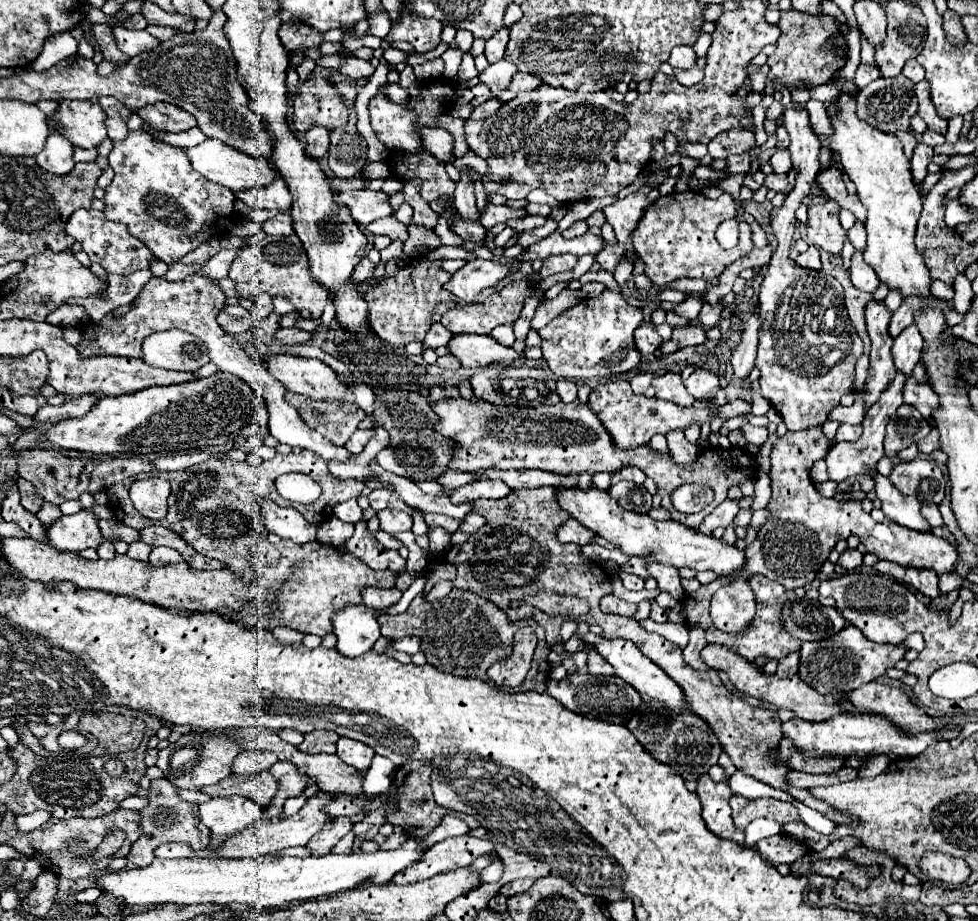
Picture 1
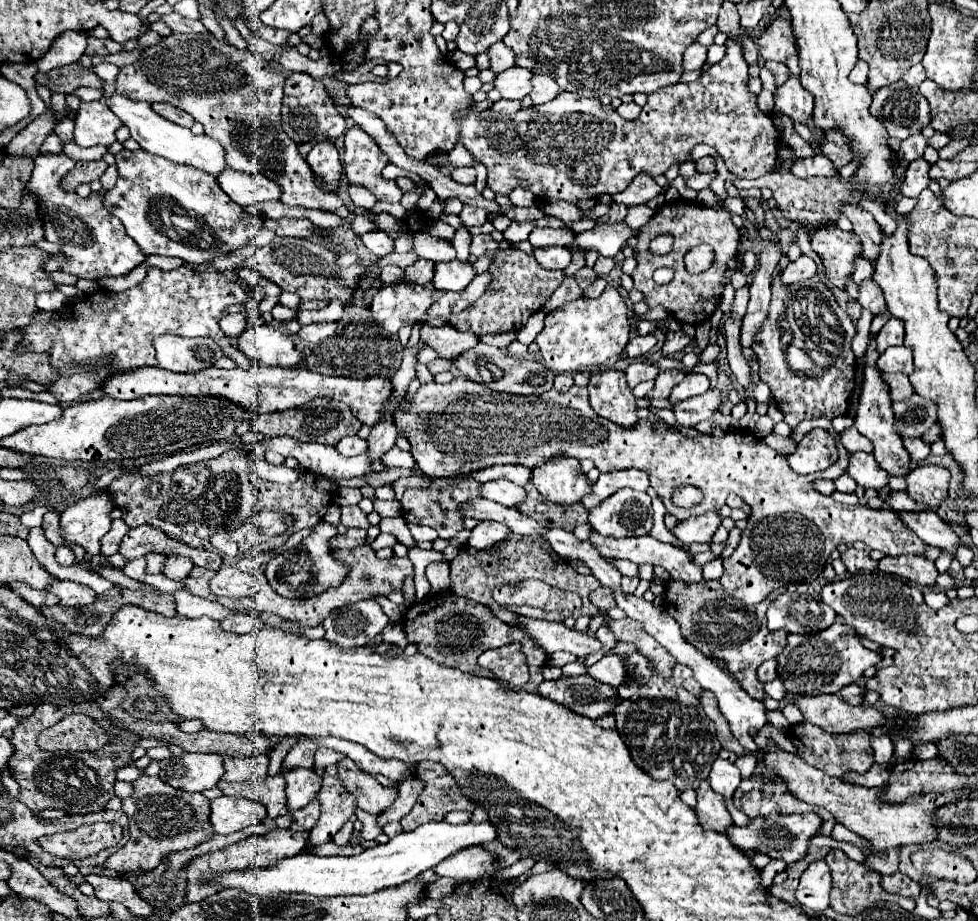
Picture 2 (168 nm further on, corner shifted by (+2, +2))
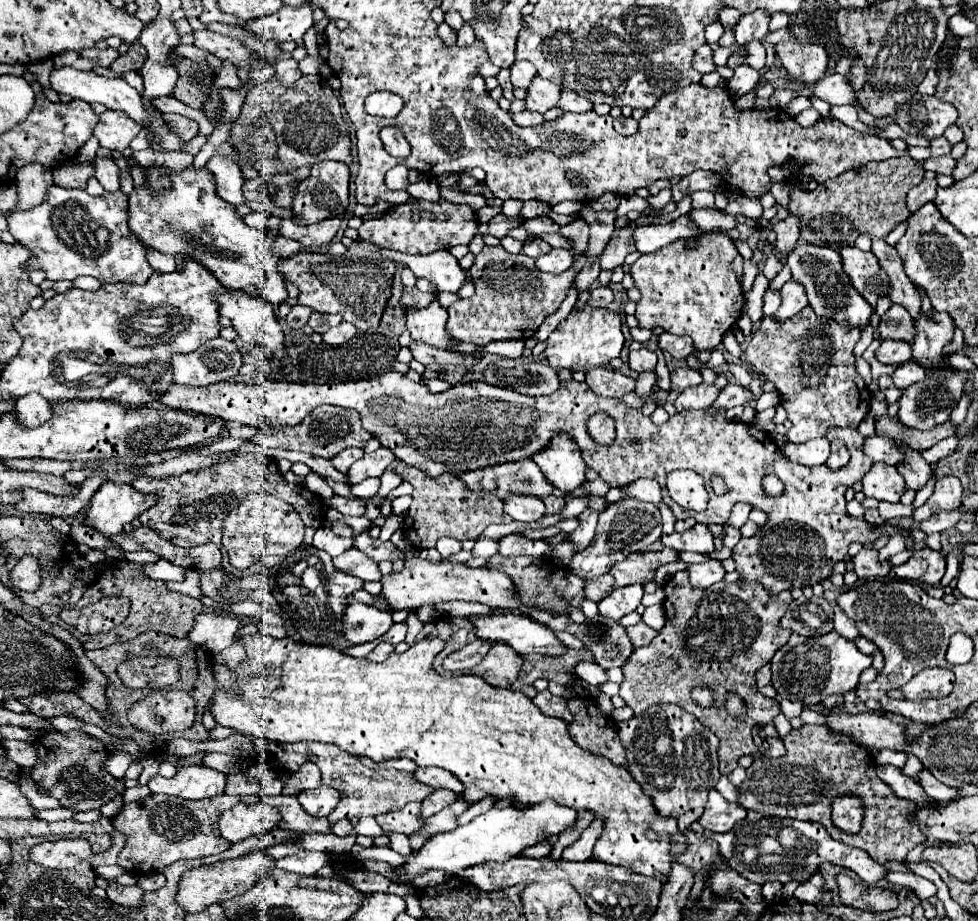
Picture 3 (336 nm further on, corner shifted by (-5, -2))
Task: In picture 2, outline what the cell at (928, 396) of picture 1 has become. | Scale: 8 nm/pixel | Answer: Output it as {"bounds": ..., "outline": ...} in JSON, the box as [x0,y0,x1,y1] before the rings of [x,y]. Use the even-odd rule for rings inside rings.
{"bounds":[883,373,915,401],"outline":[[[883,373],[883,381],[889,385],[889,391],[891,391],[891,399],[893,399],[893,401],[903,401],[903,399],[907,399],[909,395],[915,393],[909,377],[903,375],[903,373],[895,373],[895,375],[893,375],[893,373],[891,373],[891,375]]]}

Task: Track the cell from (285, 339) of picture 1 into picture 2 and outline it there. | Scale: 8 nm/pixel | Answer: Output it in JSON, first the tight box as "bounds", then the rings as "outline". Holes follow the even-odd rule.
{"bounds":[297,323,337,343],"outline":[[[313,323],[313,325],[301,327],[301,331],[299,331],[297,337],[303,339],[303,341],[319,343],[319,341],[331,337],[335,333],[335,329],[337,329],[337,323]]]}

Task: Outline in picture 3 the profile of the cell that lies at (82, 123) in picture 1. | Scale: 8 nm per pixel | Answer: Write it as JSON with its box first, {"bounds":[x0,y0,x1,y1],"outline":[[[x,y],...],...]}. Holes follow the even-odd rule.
{"bounds":[92,111,142,151],"outline":[[[104,111],[92,131],[92,135],[100,141],[100,147],[124,151],[128,143],[142,131],[138,123],[134,123],[122,111]]]}

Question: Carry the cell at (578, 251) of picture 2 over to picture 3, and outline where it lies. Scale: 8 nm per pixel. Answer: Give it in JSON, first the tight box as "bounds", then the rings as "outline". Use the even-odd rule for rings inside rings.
{"bounds":[560,217,588,255],"outline":[[[578,217],[574,223],[562,225],[560,235],[570,239],[570,245],[574,249],[574,253],[578,253],[578,255],[586,253],[586,249],[588,249],[588,225],[586,225],[584,219]]]}

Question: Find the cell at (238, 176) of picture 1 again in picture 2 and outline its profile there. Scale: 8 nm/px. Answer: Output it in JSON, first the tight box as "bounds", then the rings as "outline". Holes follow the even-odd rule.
{"bounds":[105,93,225,175],"outline":[[[113,93],[109,97],[105,97],[105,103],[111,107],[111,111],[131,129],[131,137],[141,145],[141,149],[153,153],[153,155],[161,155],[165,159],[171,159],[175,163],[183,163],[183,165],[193,165],[197,169],[203,169],[211,175],[217,175],[219,171],[225,169],[225,153],[223,153],[223,147],[207,137],[207,135],[193,135],[191,129],[187,127],[179,127],[167,119],[163,119],[161,115],[157,115],[153,109],[151,109],[151,103],[141,103],[141,101],[133,101],[133,99],[127,99],[127,95],[119,95],[119,93]]]}

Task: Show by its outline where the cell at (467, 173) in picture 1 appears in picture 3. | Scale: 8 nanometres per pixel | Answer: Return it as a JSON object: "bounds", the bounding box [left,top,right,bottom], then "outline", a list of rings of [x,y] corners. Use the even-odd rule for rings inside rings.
{"bounds":[488,213,520,239],"outline":[[[498,213],[496,217],[492,217],[488,221],[488,235],[494,235],[498,239],[506,237],[506,233],[512,229],[512,227],[518,227],[520,225],[520,217],[506,217],[504,213]]]}

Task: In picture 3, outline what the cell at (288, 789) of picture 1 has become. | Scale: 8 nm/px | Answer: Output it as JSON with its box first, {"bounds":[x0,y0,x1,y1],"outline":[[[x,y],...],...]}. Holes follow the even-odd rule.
{"bounds":[298,785,340,817],"outline":[[[318,785],[316,789],[306,789],[298,793],[300,805],[314,817],[328,817],[330,811],[338,805],[340,793],[328,785]]]}

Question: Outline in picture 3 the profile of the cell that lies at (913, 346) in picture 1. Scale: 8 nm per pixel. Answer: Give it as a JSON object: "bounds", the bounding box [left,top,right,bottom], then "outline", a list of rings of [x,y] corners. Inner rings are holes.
{"bounds":[892,359,926,389],"outline":[[[910,359],[910,361],[906,361],[906,363],[902,363],[902,365],[896,367],[896,371],[894,371],[894,375],[892,375],[892,381],[894,381],[896,387],[906,389],[906,387],[922,381],[924,377],[926,377],[924,369],[922,369],[914,359]]]}

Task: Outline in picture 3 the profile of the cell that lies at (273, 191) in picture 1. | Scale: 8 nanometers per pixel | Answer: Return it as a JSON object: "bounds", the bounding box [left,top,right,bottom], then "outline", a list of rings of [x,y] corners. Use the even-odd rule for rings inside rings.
{"bounds":[206,155,246,207],"outline":[[[214,155],[206,163],[206,167],[214,173],[218,195],[222,199],[226,199],[234,207],[246,203],[246,197],[244,197],[244,191],[242,191],[246,179],[244,179],[240,167],[234,161],[230,161],[226,157],[220,157],[220,155]]]}

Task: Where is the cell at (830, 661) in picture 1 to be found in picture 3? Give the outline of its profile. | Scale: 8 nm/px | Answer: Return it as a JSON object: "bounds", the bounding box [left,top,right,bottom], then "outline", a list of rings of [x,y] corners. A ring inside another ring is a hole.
{"bounds":[770,631,872,705],"outline":[[[836,631],[820,637],[802,637],[792,633],[790,641],[778,649],[770,661],[772,685],[778,695],[802,705],[818,705],[830,695],[844,695],[858,685],[860,673],[870,665],[872,657],[864,655],[852,641],[844,639]]]}

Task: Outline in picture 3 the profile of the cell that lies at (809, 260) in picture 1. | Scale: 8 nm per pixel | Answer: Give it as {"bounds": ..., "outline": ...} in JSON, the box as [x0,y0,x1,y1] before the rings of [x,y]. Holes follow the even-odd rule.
{"bounds":[774,279,808,321],"outline":[[[790,279],[782,287],[782,305],[774,313],[774,317],[778,321],[786,321],[788,317],[794,317],[806,305],[808,305],[808,297],[806,297],[804,285],[798,283],[798,281],[794,281],[794,279]]]}

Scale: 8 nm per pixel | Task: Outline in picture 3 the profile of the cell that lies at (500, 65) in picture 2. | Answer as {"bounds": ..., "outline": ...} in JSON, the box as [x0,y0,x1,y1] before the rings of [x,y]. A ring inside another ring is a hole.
{"bounds":[510,61,536,89],"outline":[[[516,61],[512,67],[510,67],[510,81],[512,85],[516,87],[522,87],[526,89],[530,85],[530,79],[536,75],[534,71],[534,65],[530,61]]]}

